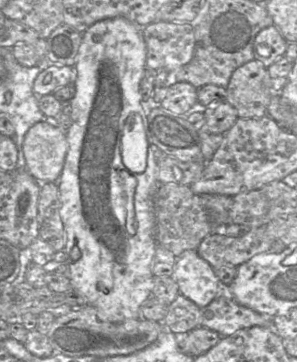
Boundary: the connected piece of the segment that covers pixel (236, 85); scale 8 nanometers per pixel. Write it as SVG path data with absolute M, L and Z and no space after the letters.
M251 60L232 73L226 102L234 107L239 118L262 118L267 115L273 94L267 68Z

